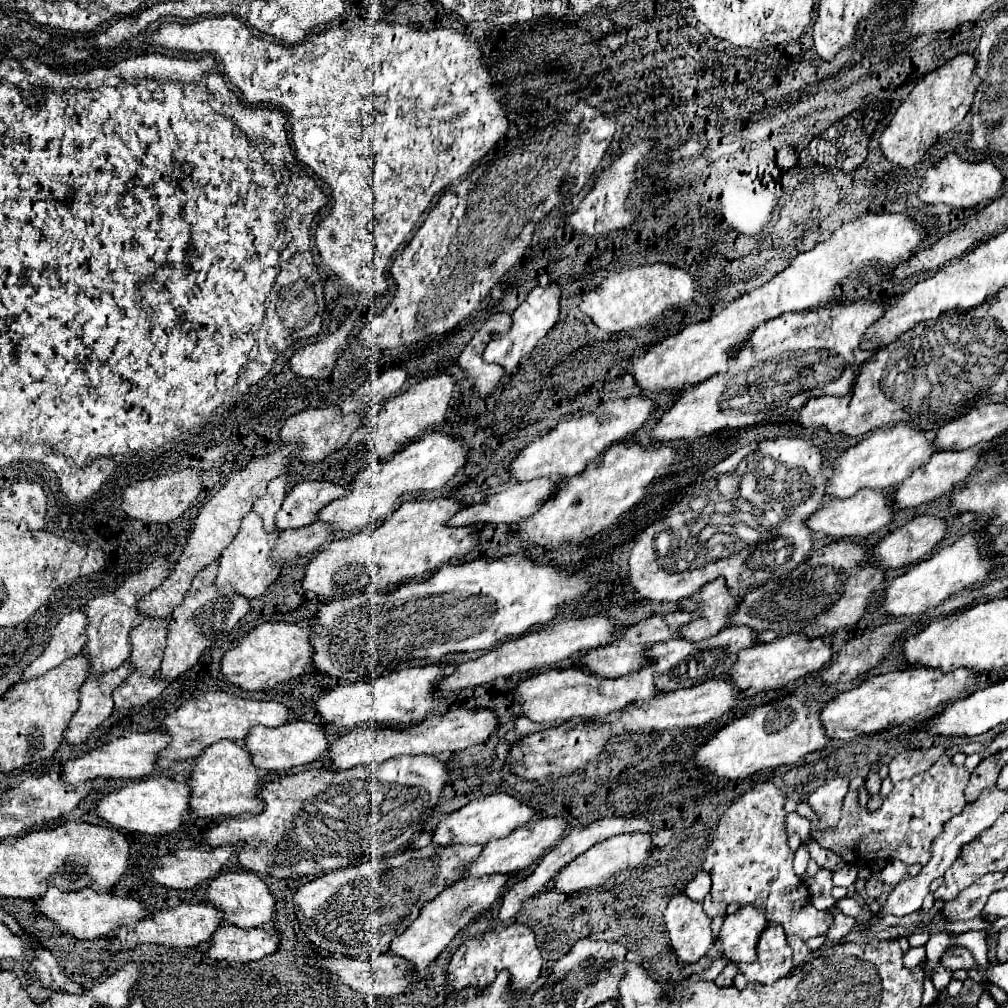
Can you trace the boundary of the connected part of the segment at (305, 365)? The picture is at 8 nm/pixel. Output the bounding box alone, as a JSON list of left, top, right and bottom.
[291,312,357,378]

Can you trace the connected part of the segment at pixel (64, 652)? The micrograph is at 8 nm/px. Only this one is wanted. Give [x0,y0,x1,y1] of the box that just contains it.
[21,610,87,680]

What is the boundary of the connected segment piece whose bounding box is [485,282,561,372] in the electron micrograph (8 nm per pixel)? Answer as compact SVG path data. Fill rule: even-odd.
M551 282L545 288L543 286L533 288L527 294L527 298L523 300L523 304L511 314L513 316L511 330L505 336L499 336L499 338L489 342L489 346L485 350L485 360L503 364L505 370L511 372L519 364L519 360L523 356L527 356L535 348L535 344L557 324L557 318L559 318L559 296L561 296L561 290L559 290L557 282Z

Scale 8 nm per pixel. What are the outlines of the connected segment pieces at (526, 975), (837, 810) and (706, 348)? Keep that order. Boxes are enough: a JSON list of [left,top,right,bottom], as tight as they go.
[[447,924,543,994],[809,778,849,828],[625,214,925,392]]

